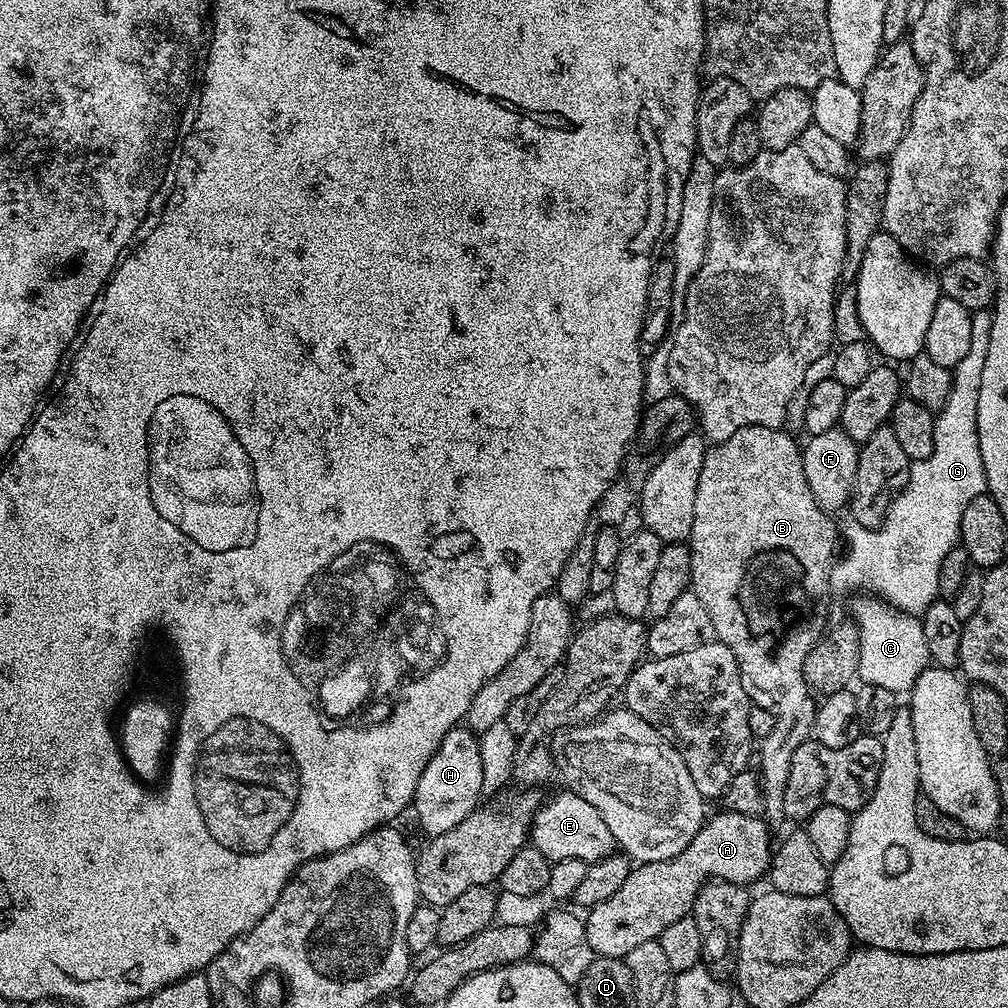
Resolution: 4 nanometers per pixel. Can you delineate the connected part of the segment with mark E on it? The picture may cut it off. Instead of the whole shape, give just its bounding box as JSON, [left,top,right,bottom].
[530,790,617,862]

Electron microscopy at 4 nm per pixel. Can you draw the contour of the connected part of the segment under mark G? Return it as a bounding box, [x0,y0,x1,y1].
[832,310,992,617]

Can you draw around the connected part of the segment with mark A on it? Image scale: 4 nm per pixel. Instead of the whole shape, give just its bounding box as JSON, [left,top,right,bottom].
[582,810,774,958]

